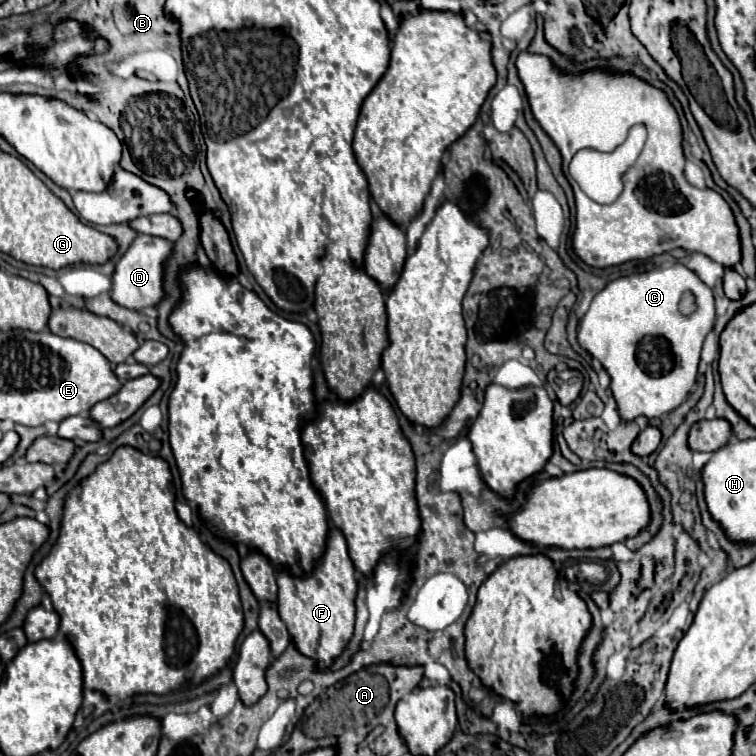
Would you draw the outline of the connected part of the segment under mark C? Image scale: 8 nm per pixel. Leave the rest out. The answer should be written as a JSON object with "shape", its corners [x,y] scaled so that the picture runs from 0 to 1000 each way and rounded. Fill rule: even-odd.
{"shape":[[[894,348],[884,356],[865,356],[857,361],[841,361],[807,372],[783,396],[780,409],[765,433],[765,454],[786,475],[791,475],[802,493],[807,496],[807,517],[817,536],[820,554],[841,557],[849,549],[857,557],[865,557],[873,554],[878,546],[892,544],[907,530],[915,509],[921,507],[929,454],[934,443],[942,438],[942,433],[944,433],[944,390],[939,380],[934,380],[918,358]],[[905,388],[915,388],[921,398],[921,411],[910,419],[905,419],[905,414],[899,411],[899,398]]]}

